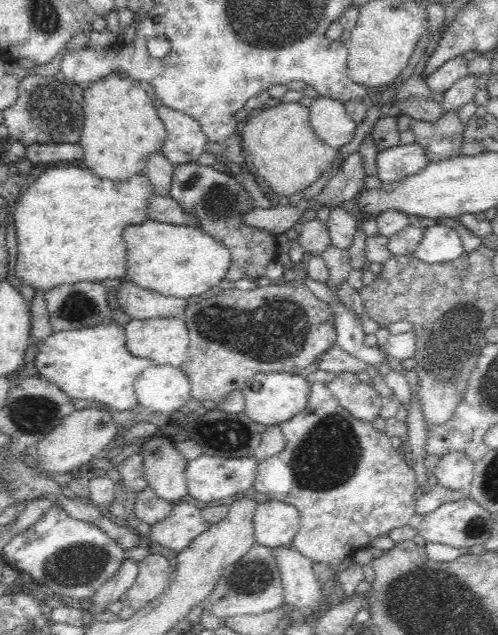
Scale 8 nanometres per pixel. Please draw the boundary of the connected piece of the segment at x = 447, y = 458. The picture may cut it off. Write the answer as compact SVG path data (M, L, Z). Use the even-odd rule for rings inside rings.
M451 451L444 454L434 468L433 474L438 484L451 490L461 490L470 487L474 464L465 451Z

